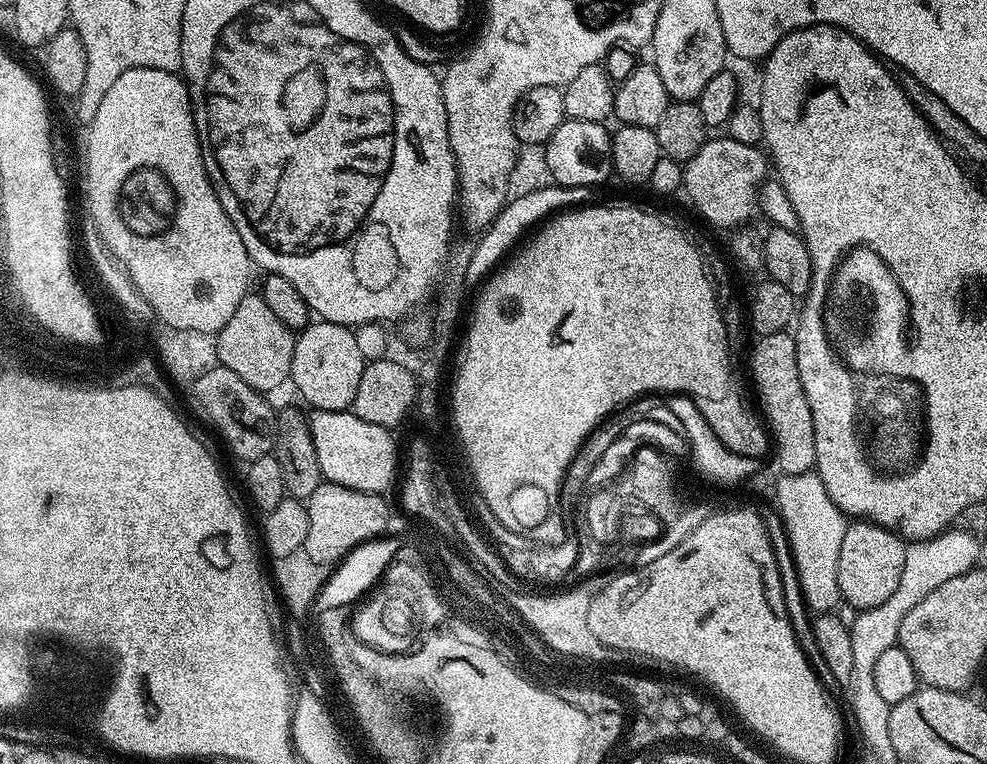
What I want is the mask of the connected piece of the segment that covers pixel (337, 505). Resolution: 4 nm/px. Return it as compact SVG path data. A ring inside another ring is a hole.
M321 482L306 501L308 533L303 550L314 562L336 566L358 545L383 537L388 528L388 504L375 492L350 490L341 484Z

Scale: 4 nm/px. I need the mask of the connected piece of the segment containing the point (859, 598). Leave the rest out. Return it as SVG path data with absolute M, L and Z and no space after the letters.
M864 522L849 523L846 535L842 538L842 551L838 553L838 586L840 599L845 604L863 610L881 606L897 590L901 581L903 567L906 566L907 547L905 541L891 527L883 526L877 522L860 524Z

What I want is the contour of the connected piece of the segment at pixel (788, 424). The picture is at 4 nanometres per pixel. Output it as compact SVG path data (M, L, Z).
M783 330L781 332L766 334L756 340L757 344L752 348L752 384L756 387L757 398L760 399L761 409L759 408L759 411L762 413L762 419L770 433L770 444L774 449L774 456L776 452L776 464L781 468L779 471L785 475L793 476L794 474L813 471L816 462L816 451L814 450L814 418L812 417L810 406L806 402L806 394L802 390L802 382L798 378L798 366L802 363L802 360L801 357L796 357L796 342L789 332L788 330Z

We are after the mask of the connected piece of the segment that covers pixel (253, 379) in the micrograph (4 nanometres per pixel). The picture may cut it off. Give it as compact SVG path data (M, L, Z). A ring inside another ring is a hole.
M249 294L238 302L238 310L216 336L214 356L223 367L234 370L242 382L261 394L269 394L279 384L287 385L292 374L296 336L266 306L263 295Z

